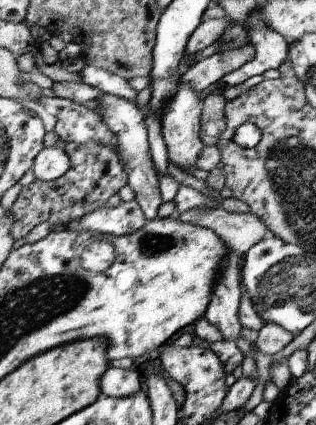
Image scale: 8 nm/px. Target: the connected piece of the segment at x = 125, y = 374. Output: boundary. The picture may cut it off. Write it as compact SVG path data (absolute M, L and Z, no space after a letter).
M109 365L107 372L101 376L99 386L102 395L113 398L133 396L145 388L139 373L130 369L115 368L112 365Z

